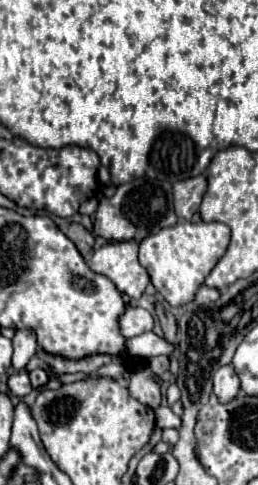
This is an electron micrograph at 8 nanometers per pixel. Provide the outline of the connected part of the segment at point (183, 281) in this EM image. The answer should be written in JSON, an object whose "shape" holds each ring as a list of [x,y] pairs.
{"shape":[[[181,221],[173,227],[161,229],[157,235],[151,235],[141,241],[139,249],[139,263],[147,269],[151,283],[155,285],[157,293],[171,305],[185,305],[195,299],[197,289],[203,285],[205,277],[223,257],[229,245],[231,231],[225,223],[189,223]]]}

